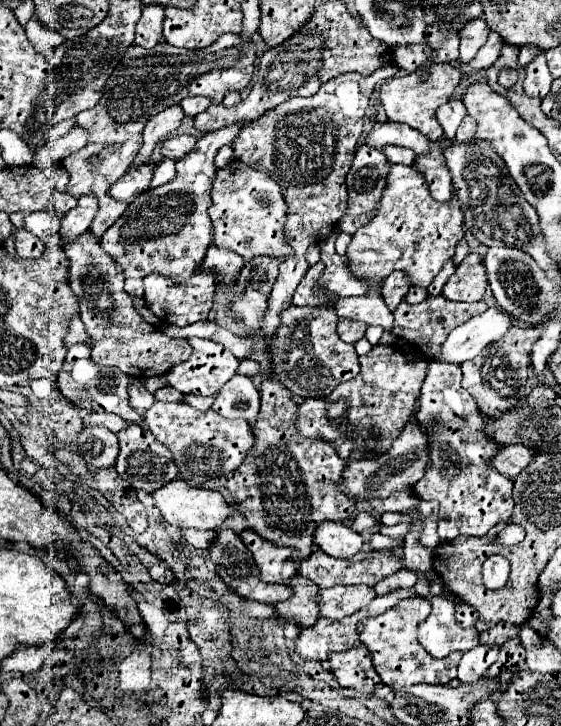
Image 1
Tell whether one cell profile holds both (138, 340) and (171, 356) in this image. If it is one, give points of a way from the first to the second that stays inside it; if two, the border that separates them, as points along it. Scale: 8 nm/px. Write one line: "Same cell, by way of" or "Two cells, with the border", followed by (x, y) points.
Same cell, by way of (174, 354)

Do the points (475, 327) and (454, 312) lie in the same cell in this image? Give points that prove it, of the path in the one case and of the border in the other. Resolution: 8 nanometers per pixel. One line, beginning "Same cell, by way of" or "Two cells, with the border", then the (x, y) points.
Two cells, with the border (438, 359), (442, 344), (454, 331), (454, 328), (465, 324), (470, 318), (485, 312), (489, 308)

